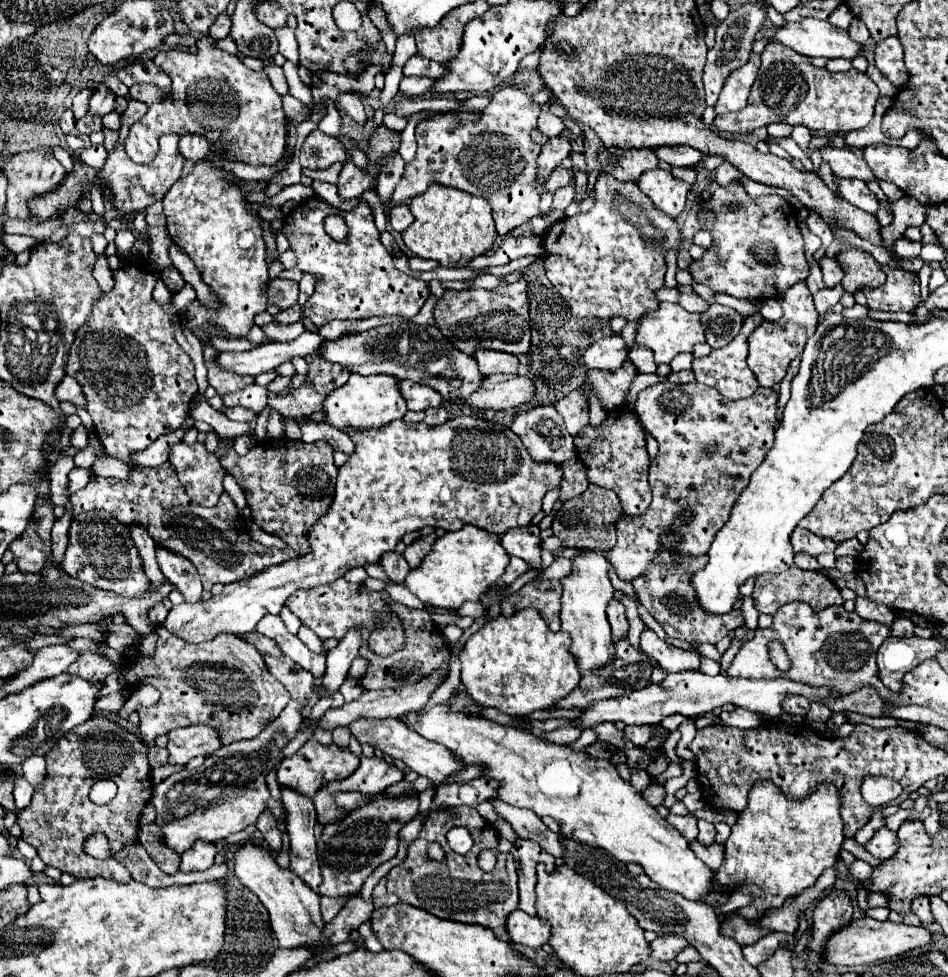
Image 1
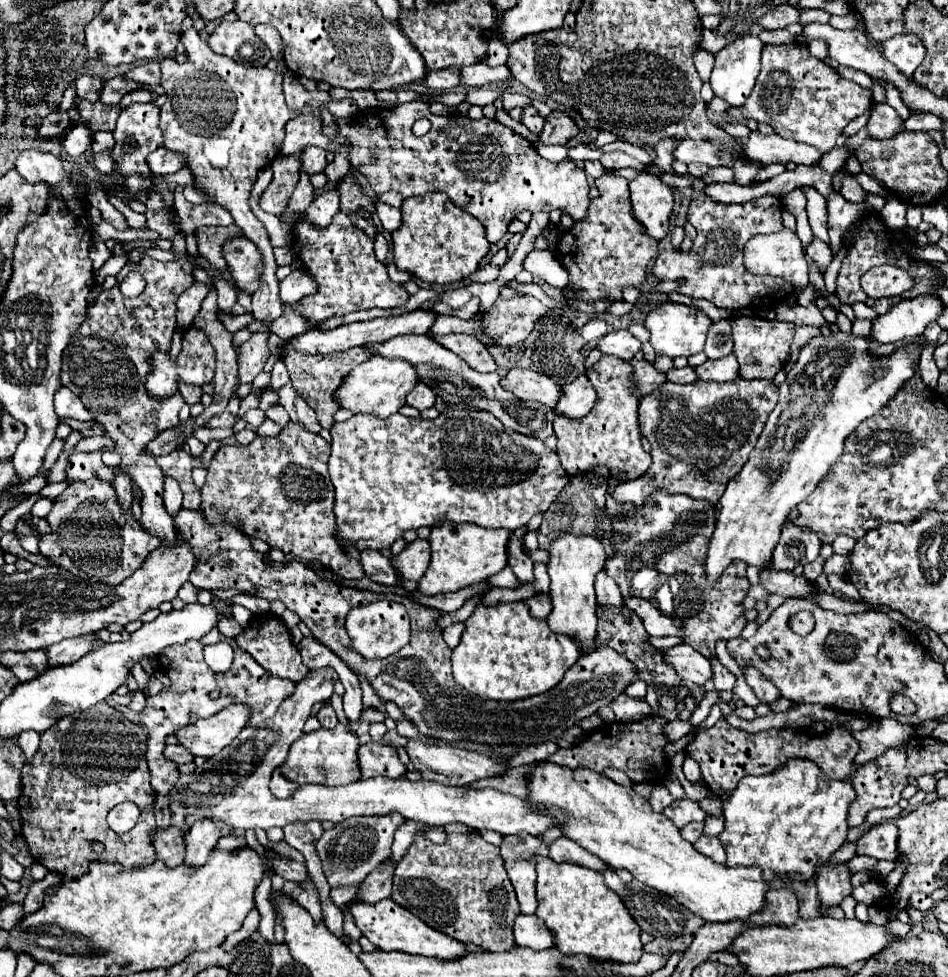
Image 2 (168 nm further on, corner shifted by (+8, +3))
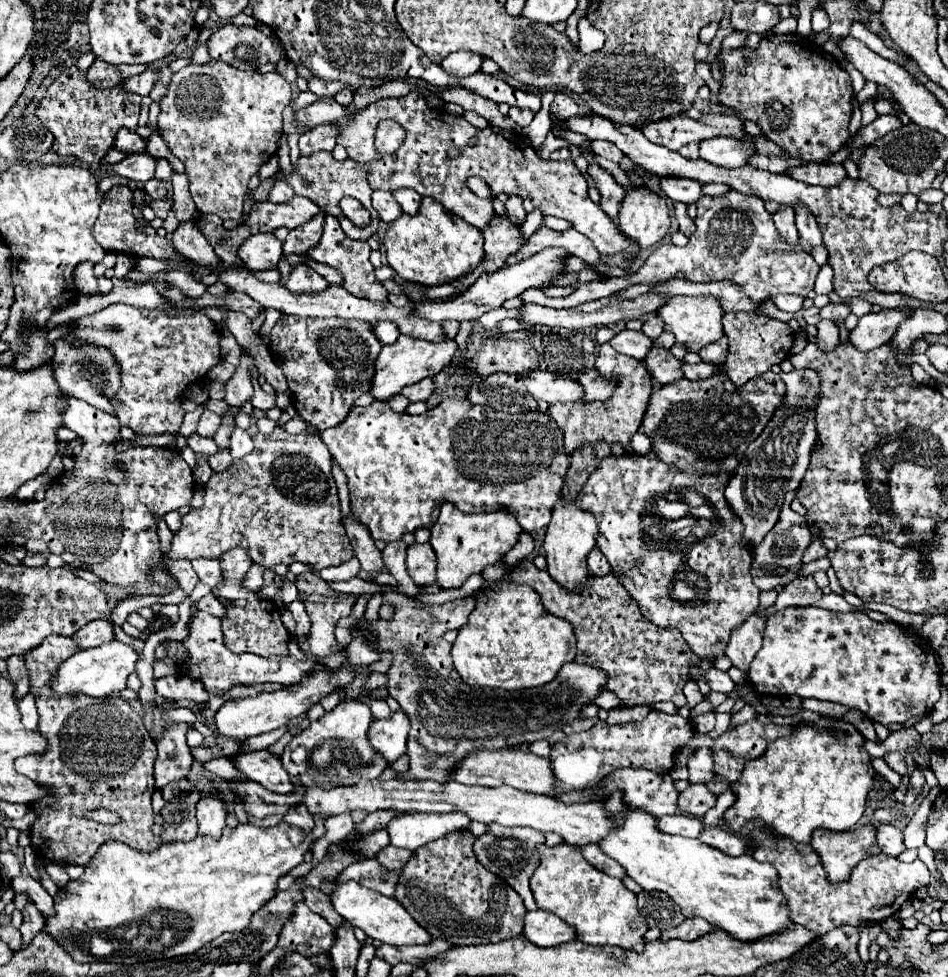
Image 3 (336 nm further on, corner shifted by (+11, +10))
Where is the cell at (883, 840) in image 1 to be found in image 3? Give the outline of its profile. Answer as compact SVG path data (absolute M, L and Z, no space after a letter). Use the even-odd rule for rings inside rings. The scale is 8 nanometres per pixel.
M880 825L876 837L878 837L880 851L886 855L898 857L906 849L904 841L902 841L902 829L898 829L894 825Z

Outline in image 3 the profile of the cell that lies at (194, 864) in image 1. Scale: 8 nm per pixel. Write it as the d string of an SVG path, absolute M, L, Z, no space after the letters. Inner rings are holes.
M204 795L196 805L196 817L200 825L198 833L218 839L226 825L226 815L228 815L228 805L222 795Z

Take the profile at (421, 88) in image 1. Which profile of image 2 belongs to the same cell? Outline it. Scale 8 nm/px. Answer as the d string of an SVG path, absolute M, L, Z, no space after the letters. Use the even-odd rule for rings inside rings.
M443 68L437 72L427 72L423 78L423 84L427 88L433 88L437 92L447 92L459 86L459 70L457 68Z

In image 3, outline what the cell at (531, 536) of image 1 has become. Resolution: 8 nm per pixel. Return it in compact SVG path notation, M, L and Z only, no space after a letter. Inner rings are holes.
M520 561L510 571L510 581L532 585L540 593L545 609L572 623L578 639L578 653L574 661L602 669L608 677L604 689L616 693L620 707L654 705L658 701L672 701L678 709L686 705L682 687L690 679L688 665L698 665L700 657L692 653L678 629L662 629L644 619L640 607L624 585L620 585L620 579L614 573L608 577L596 577L586 589L572 593L560 589L549 573L536 569L532 561Z

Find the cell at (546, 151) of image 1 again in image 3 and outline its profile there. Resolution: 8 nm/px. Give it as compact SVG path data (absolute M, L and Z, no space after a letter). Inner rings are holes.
M560 91L560 93L556 95L552 107L550 107L550 113L552 113L552 117L556 117L558 121L566 121L566 119L578 115L578 105L576 105L576 101L574 101L570 95L566 95L564 91Z

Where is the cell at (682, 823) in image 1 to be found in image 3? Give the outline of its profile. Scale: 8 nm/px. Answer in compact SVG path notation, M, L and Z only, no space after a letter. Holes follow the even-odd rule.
M690 785L686 791L678 797L678 807L682 813L694 813L704 815L710 807L714 807L716 795L706 785Z

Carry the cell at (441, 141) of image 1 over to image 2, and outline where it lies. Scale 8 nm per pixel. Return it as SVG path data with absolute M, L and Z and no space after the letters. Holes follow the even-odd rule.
M411 102L411 104L399 104L395 110L379 110L373 108L363 116L347 118L347 120L337 120L339 122L339 132L337 138L331 142L321 134L321 118L315 114L303 114L299 118L293 118L287 122L285 128L285 142L281 152L283 154L295 154L303 150L305 146L313 144L325 150L335 150L339 144L345 140L351 142L351 152L349 160L351 164L367 178L369 186L373 188L375 194L383 194L389 190L399 192L403 198L411 196L423 196L427 192L445 192L459 208L465 212L471 212L475 218L479 218L487 230L487 240L491 244L499 242L505 232L509 222L515 220L519 212L551 212L555 208L561 208L565 214L569 214L573 220L581 220L587 214L589 206L589 184L587 184L587 174L573 164L571 160L563 162L551 162L545 160L537 154L535 146L513 132L509 126L501 124L497 118L487 118L483 116L481 120L471 120L463 114L449 114L449 116L435 116L429 112L429 106L423 102ZM419 118L431 120L431 130L425 136L415 136L413 134L413 122Z

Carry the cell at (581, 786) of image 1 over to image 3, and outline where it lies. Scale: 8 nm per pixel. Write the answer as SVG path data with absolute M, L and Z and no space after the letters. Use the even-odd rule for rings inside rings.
M614 793L604 807L610 813L624 813L626 823L622 829L612 829L612 833L600 841L600 849L616 859L644 891L666 893L678 903L686 919L702 917L712 927L746 943L776 935L794 925L774 865L758 863L752 855L724 855L698 839L664 835L656 829L656 819L650 813L628 809L620 797L620 793Z

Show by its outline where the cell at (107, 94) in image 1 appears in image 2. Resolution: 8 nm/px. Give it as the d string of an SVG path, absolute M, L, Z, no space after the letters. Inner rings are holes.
M121 76L105 80L103 82L103 90L99 94L99 102L103 102L103 104L117 104L127 92L133 92L133 90L137 90L141 86L143 84L137 84L133 80L125 80Z

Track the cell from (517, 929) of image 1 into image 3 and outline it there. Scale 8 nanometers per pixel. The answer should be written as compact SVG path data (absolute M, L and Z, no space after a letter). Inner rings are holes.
M536 909L536 911L526 913L524 937L532 941L534 945L554 947L554 945L576 941L576 929L560 921L560 917L556 917L554 913Z

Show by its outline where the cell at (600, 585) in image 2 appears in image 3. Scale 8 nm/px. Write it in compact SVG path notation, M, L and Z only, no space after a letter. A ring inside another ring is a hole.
M596 547L596 549L592 549L592 553L588 553L586 561L588 561L588 569L590 569L590 573L592 573L592 575L602 577L602 575L608 575L608 573L610 573L610 565L608 565L606 557L600 553L600 549L598 549L598 547Z

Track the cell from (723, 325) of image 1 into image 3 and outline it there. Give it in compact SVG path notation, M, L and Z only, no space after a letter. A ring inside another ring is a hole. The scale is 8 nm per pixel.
M722 337L720 341L716 343L710 343L706 347L702 347L698 351L698 355L702 357L704 363L712 363L712 365L722 365L724 363L724 357L726 357L726 351L728 351L728 339Z

